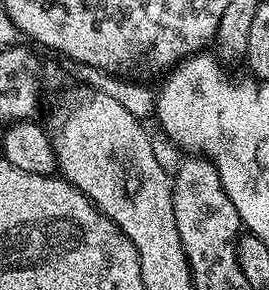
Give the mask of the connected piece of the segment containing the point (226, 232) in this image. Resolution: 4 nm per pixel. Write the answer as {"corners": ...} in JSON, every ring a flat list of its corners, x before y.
{"corners":[[185,156,173,176,172,187,173,214,180,241,184,244,185,257,189,261,190,269,206,273,206,269,210,269,210,257,218,257,218,253,206,253,206,257,202,257,202,245,210,245,206,237,230,237,232,232,240,233,242,224,239,212,224,191,218,166,207,156]]}

